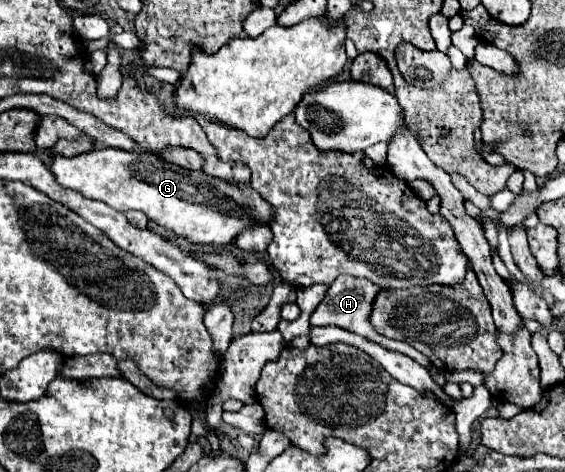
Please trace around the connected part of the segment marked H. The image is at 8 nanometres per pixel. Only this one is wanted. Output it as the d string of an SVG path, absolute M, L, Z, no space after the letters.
M340 275L334 283L332 283L332 289L326 291L326 297L324 301L314 309L312 317L310 317L310 327L320 327L320 325L338 325L338 327L344 327L348 331L354 331L358 335L364 335L376 343L384 343L384 347L392 349L392 351L398 351L398 353L404 353L408 357L412 357L414 361L418 361L422 367L430 367L430 359L426 355L422 355L420 351L416 351L412 345L408 343L402 343L402 341L392 341L392 339L386 339L384 335L378 335L368 317L370 317L370 309L372 309L372 301L374 297L380 293L380 287L374 285L372 281L368 279L358 279L358 277L350 277L350 275Z

